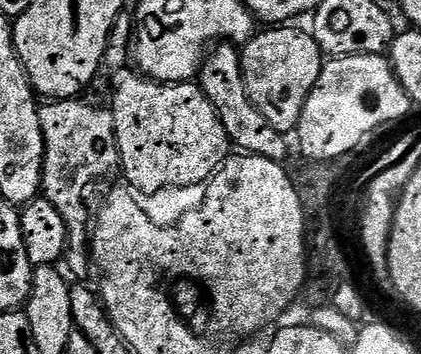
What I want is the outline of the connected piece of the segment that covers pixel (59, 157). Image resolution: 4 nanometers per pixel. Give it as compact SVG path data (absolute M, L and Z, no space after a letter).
M86 98L57 99L47 101L40 106L39 120L41 121L41 133L45 141L45 153L43 154L43 185L42 198L48 199L61 213L61 217L67 223L69 246L65 256L66 270L75 275L83 275L89 267L89 215L87 219L87 194L91 191L91 179L103 179L111 170L120 166L119 146L115 140L115 122L110 110L106 106L94 107L86 103Z

